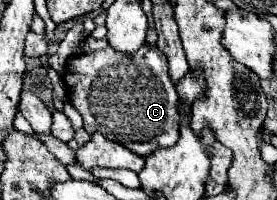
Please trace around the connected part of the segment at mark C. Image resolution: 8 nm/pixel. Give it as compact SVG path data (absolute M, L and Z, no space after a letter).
M143 45L135 55L123 55L115 49L107 47L95 53L83 53L71 59L71 63L65 67L65 85L67 85L67 97L71 105L81 113L83 117L83 129L91 135L95 131L103 133L107 139L121 143L129 151L147 157L159 147L171 147L179 139L179 125L181 117L177 111L179 95L175 91L175 85L169 81L165 55L159 53L157 47Z

